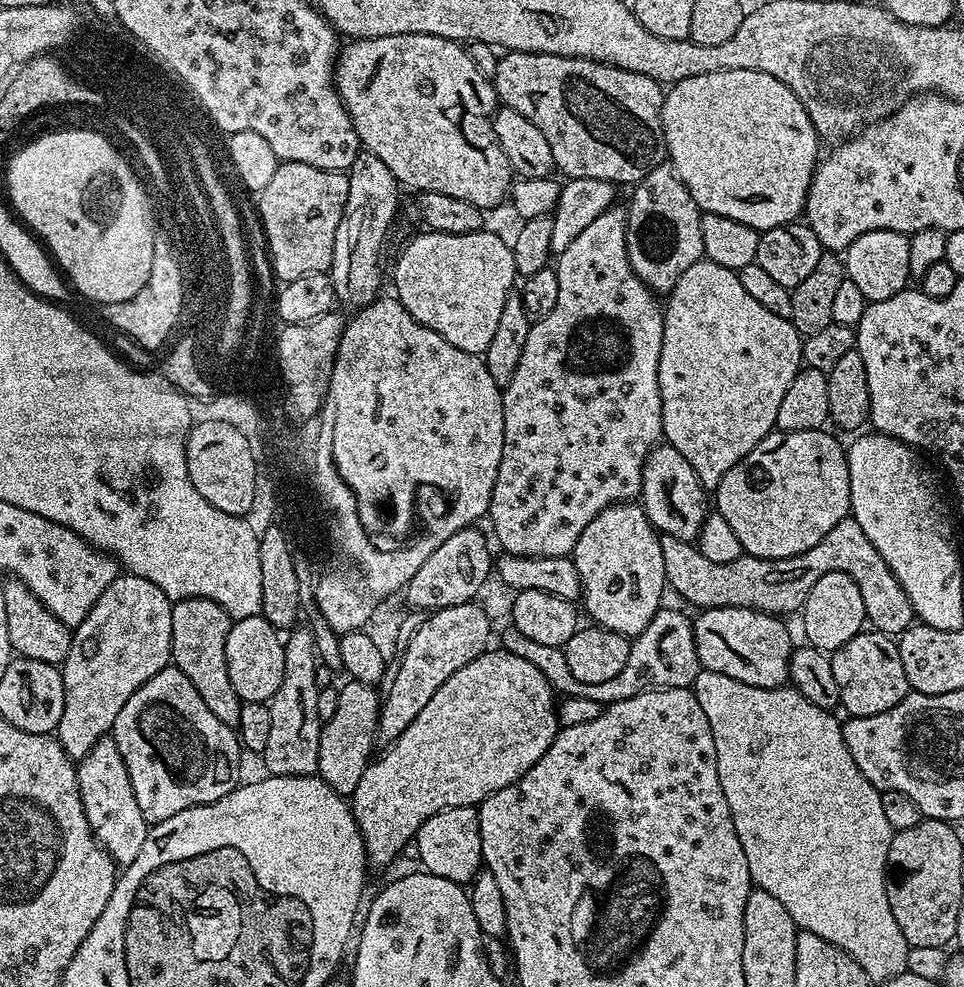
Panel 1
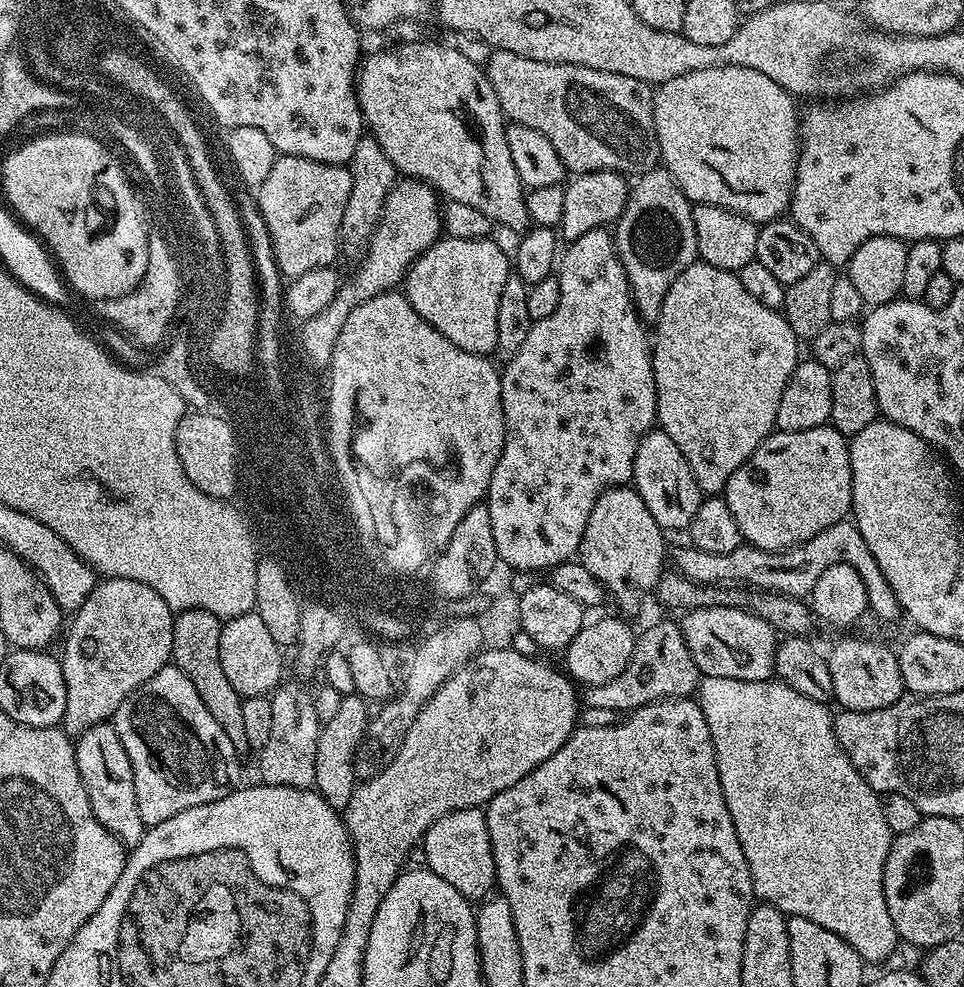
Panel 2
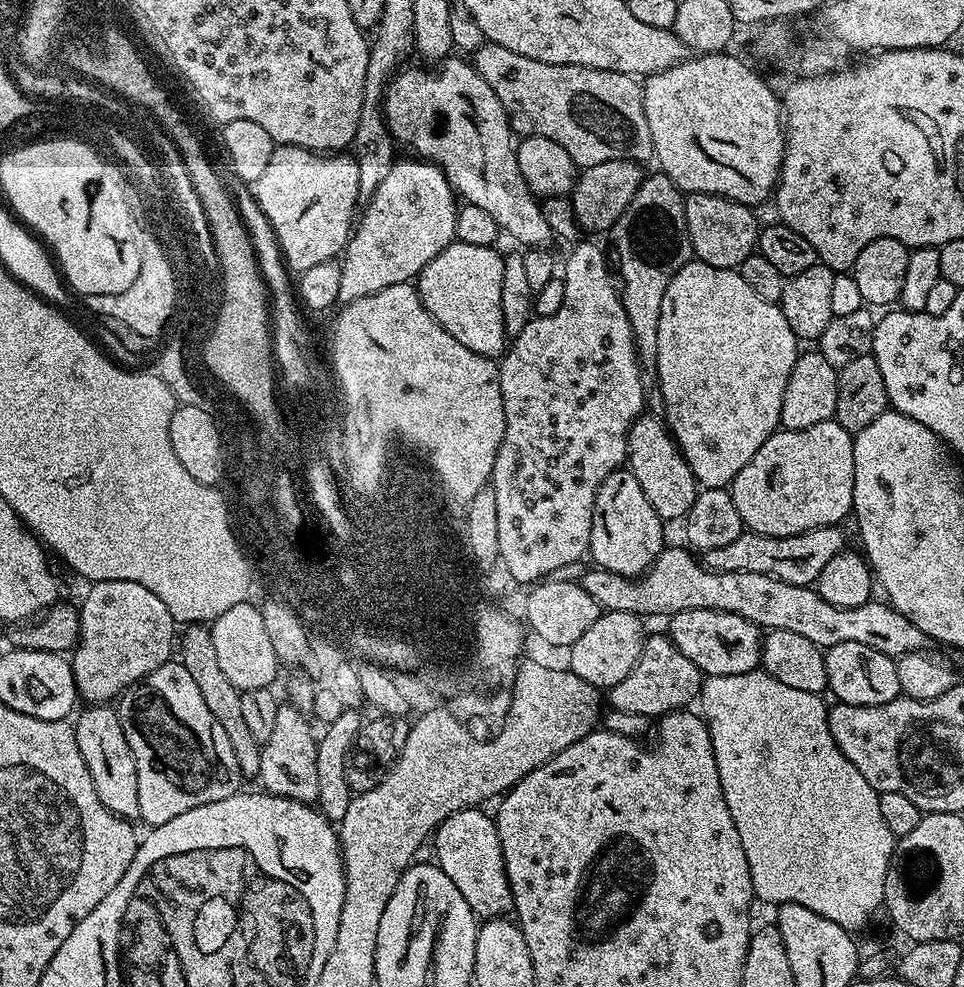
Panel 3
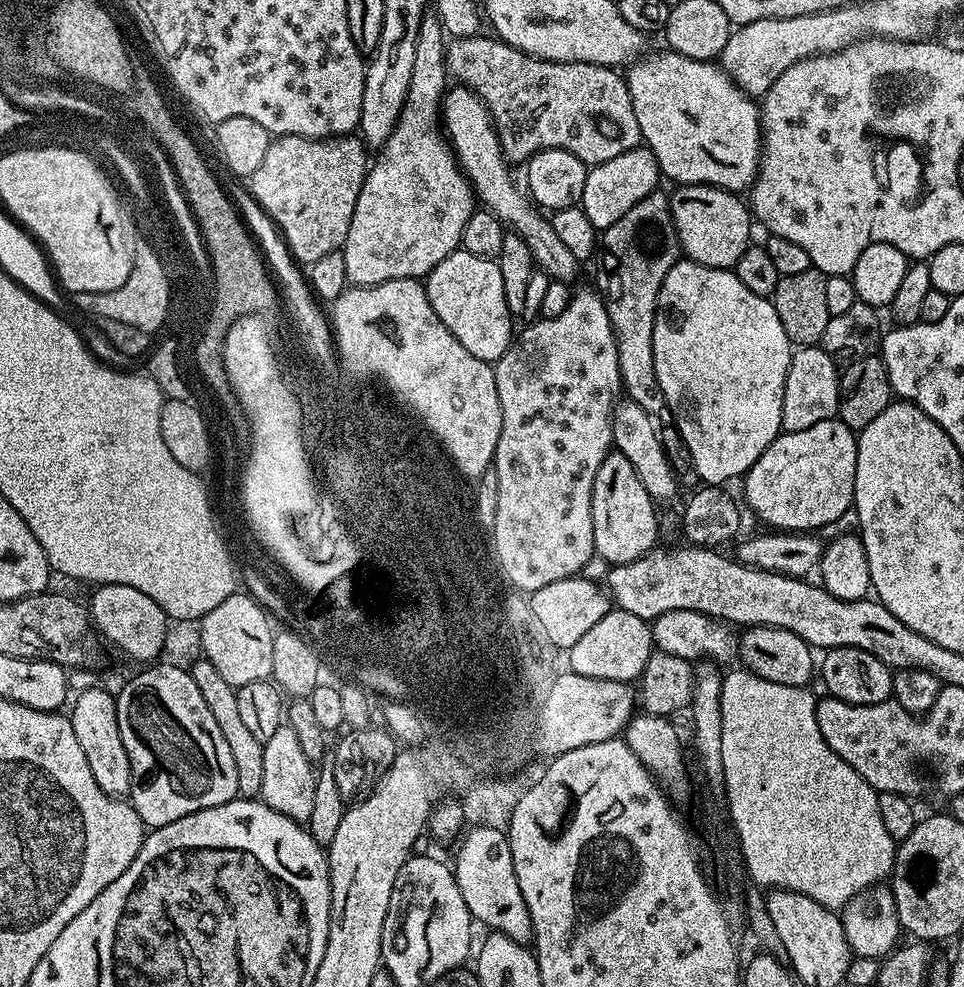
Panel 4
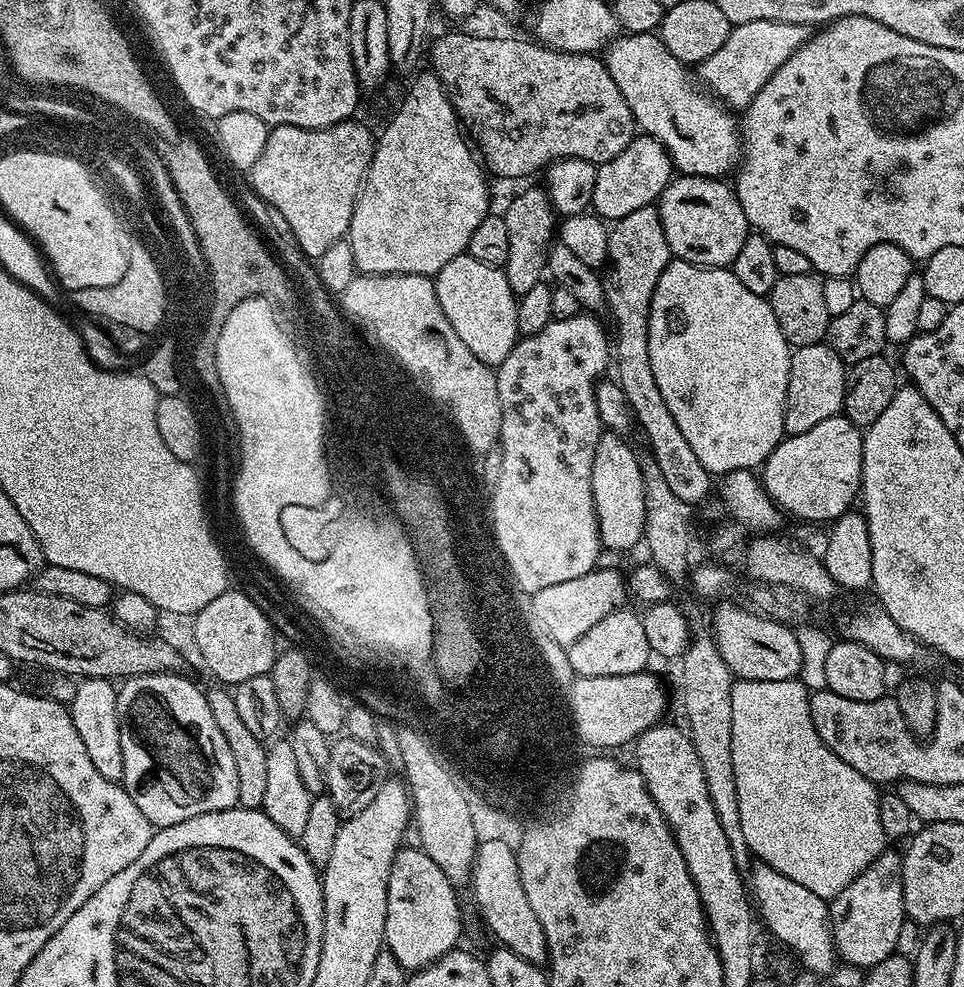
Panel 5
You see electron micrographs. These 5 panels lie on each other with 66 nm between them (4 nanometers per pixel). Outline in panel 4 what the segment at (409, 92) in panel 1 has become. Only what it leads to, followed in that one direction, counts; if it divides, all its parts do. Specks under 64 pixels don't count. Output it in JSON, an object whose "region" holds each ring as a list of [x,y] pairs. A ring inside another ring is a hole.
{"region":[[[463,86],[449,87],[445,91],[442,105],[442,128],[456,154],[456,161],[460,163],[460,169],[472,186],[475,199],[479,203],[481,200],[484,203],[481,205],[493,212],[505,229],[523,238],[526,246],[530,246],[532,259],[539,271],[551,279],[572,284],[582,268],[581,261],[576,260],[574,254],[570,254],[568,247],[558,238],[558,234],[554,234],[551,219],[532,203],[527,191],[519,183],[516,185],[512,181],[512,172],[508,169],[510,161],[500,145],[496,123],[492,121],[490,110],[482,102],[480,95]]]}

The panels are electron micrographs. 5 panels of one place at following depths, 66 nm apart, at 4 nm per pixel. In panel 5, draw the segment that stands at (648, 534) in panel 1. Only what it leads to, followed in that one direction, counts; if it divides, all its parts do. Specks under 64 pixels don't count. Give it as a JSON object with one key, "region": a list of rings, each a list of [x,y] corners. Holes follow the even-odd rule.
{"region":[[[601,431],[592,466],[592,493],[600,543],[612,552],[624,552],[636,543],[639,545],[644,538],[646,504],[642,460],[636,457],[635,450],[624,439],[619,432]]]}

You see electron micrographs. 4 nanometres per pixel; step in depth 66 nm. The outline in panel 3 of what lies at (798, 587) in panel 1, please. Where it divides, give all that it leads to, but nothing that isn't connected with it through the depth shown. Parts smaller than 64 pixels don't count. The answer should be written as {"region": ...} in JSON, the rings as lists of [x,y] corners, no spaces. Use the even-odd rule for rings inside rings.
{"region":[[[839,527],[815,528],[793,536],[767,536],[744,530],[734,542],[703,553],[702,563],[715,572],[749,572],[766,574],[791,584],[815,585],[826,562],[845,551],[844,536]]]}

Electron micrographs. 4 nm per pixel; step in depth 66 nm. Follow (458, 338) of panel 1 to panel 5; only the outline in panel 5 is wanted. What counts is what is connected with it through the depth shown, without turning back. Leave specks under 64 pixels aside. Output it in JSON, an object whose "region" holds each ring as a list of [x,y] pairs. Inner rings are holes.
{"region":[[[473,256],[454,257],[434,277],[438,302],[442,306],[442,314],[450,318],[450,326],[454,326],[454,334],[466,342],[466,350],[474,354],[483,364],[498,366],[514,350],[520,336],[518,330],[518,297],[510,290],[508,275],[503,268],[486,266],[486,262],[478,262]]]}

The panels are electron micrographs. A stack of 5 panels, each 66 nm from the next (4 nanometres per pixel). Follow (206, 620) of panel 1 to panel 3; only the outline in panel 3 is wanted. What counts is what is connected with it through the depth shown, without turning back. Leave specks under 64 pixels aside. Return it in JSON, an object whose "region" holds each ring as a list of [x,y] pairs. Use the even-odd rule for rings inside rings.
{"region":[[[189,624],[183,629],[184,632],[178,636],[178,660],[186,666],[187,672],[194,677],[194,682],[198,685],[198,690],[202,694],[202,699],[206,701],[206,707],[210,714],[214,714],[218,726],[226,730],[226,738],[230,741],[231,748],[234,749],[234,758],[238,760],[241,777],[259,777],[260,774],[260,749],[261,741],[250,734],[246,726],[246,717],[242,714],[242,698],[240,689],[234,686],[234,682],[226,679],[226,674],[220,669],[218,657],[214,651],[214,638],[211,627],[204,624]]]}

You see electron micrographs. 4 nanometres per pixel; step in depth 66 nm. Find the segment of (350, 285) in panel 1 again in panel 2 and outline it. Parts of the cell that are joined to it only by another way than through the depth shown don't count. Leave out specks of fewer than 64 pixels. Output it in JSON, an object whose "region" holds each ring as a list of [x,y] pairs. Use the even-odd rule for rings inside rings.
{"region":[[[366,134],[358,142],[352,159],[348,161],[348,173],[352,175],[352,189],[350,202],[346,202],[346,211],[342,214],[340,227],[340,252],[351,262],[359,262],[368,249],[370,238],[380,224],[380,215],[384,209],[386,198],[390,194],[393,184],[397,183],[398,173],[396,167],[386,158],[386,150],[378,146],[371,134]]]}

